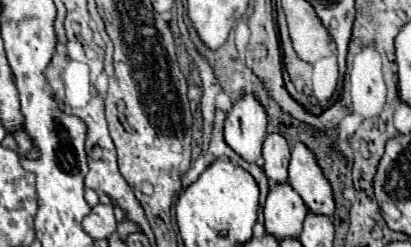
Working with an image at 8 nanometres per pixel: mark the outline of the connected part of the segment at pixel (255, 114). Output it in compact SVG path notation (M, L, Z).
M243 95L225 119L225 143L247 163L257 163L265 133L265 109L253 95Z

